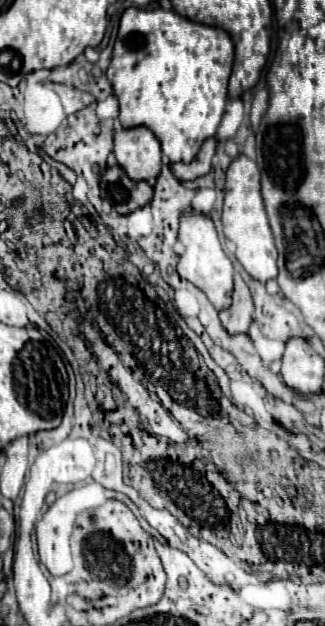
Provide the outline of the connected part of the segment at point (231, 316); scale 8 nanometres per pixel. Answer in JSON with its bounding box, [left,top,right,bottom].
[219,274,253,334]

